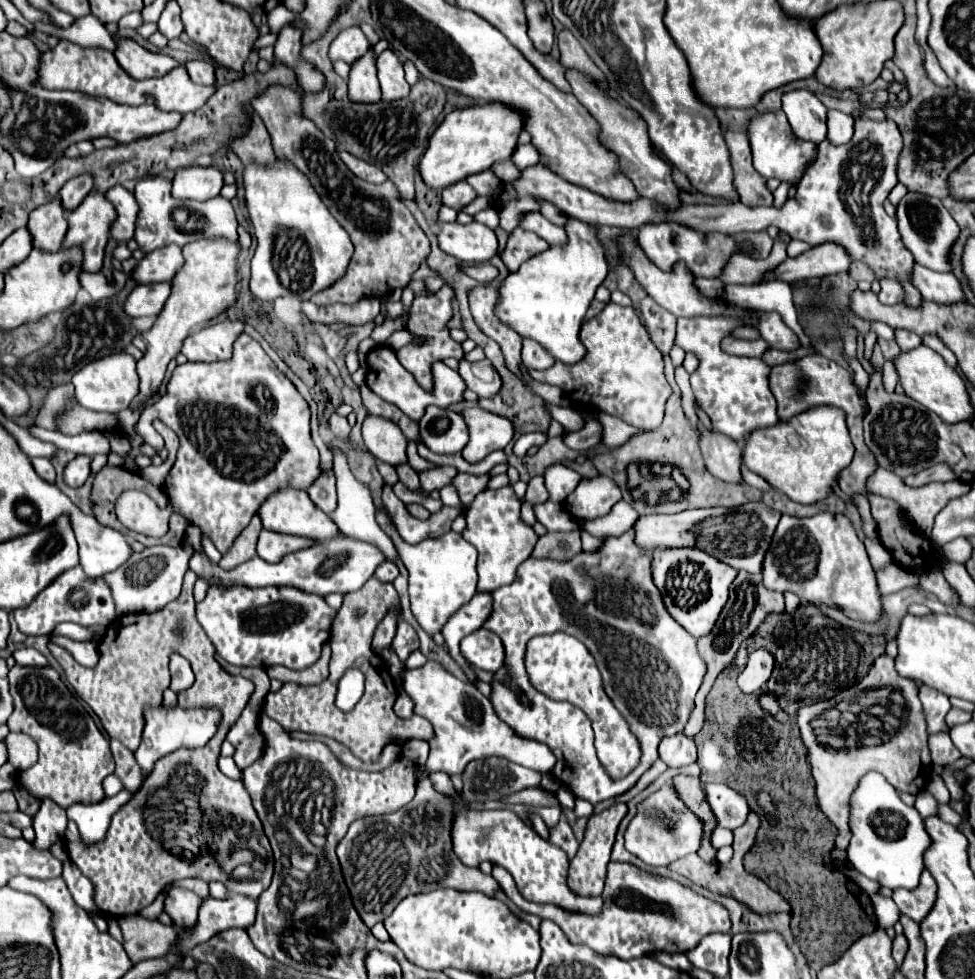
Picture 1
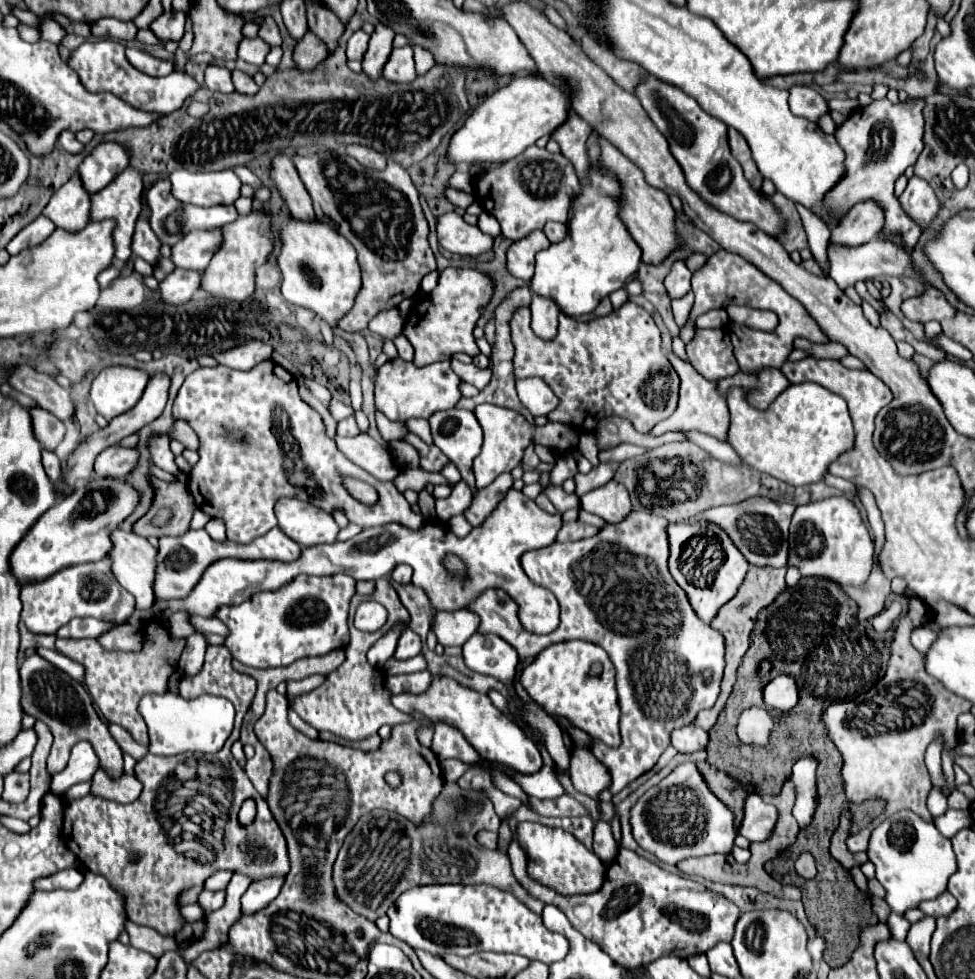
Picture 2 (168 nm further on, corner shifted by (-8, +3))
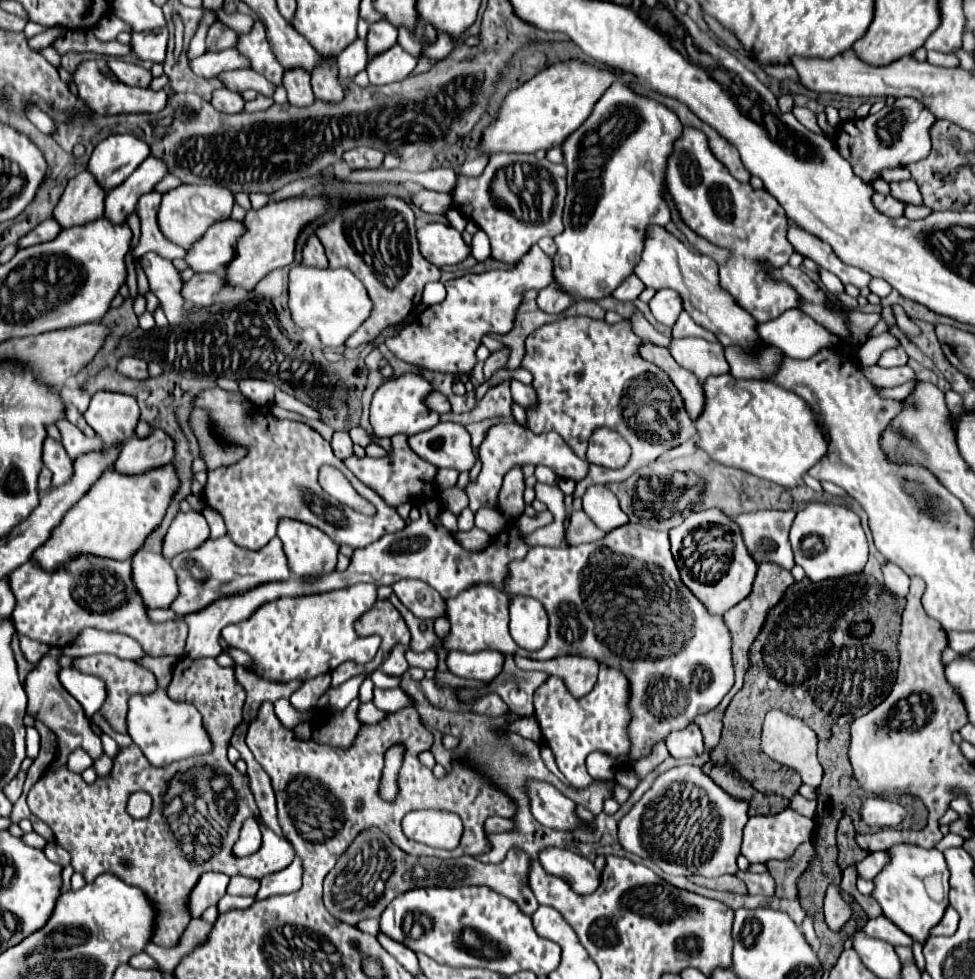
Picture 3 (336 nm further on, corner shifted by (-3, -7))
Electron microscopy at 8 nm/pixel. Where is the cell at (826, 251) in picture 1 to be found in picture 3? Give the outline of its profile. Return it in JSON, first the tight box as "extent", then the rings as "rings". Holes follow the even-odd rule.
{"extent":[872,193,906,217],"rings":[[[874,193],[872,201],[874,201],[874,205],[876,205],[882,213],[886,213],[886,215],[892,215],[892,217],[900,217],[900,215],[904,215],[906,203],[898,203],[898,199],[894,199],[892,195]]]}

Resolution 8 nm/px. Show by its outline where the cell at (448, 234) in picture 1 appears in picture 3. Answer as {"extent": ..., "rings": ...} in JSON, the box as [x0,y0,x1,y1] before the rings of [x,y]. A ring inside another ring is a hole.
{"extent":[418,223,470,267],"rings":[[[428,223],[428,225],[420,227],[418,229],[418,245],[420,245],[420,251],[422,251],[424,259],[434,263],[436,267],[456,265],[470,255],[470,247],[462,241],[460,233],[456,229],[452,229],[450,225],[444,225],[444,223]]]}

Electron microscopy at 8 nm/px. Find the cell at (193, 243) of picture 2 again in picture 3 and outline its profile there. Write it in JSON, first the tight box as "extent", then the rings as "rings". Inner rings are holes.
{"extent":[186,219,244,271],"rings":[[[226,219],[214,223],[206,235],[194,243],[194,247],[186,253],[186,263],[196,271],[226,271],[230,265],[230,259],[234,259],[234,247],[236,241],[242,237],[244,223]]]}

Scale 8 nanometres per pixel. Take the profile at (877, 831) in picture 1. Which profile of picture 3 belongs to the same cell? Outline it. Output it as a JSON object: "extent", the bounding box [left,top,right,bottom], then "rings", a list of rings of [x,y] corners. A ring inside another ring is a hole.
{"extent":[872,845,948,943],"rings":[[[896,845],[890,849],[890,865],[876,875],[872,897],[880,903],[884,915],[914,941],[924,943],[930,929],[940,923],[948,907],[948,877],[944,855],[938,849],[922,849],[918,845]]]}

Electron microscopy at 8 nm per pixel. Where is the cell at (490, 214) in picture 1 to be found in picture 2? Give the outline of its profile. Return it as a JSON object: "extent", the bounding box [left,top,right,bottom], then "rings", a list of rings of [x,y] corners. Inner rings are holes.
{"extent":[479,211,501,237],"rings":[[[483,211],[481,215],[479,215],[479,229],[481,231],[485,231],[485,233],[489,233],[489,235],[493,235],[493,237],[497,237],[499,233],[501,233],[501,229],[499,229],[499,221],[491,215],[491,213],[487,213],[487,211]]]}

